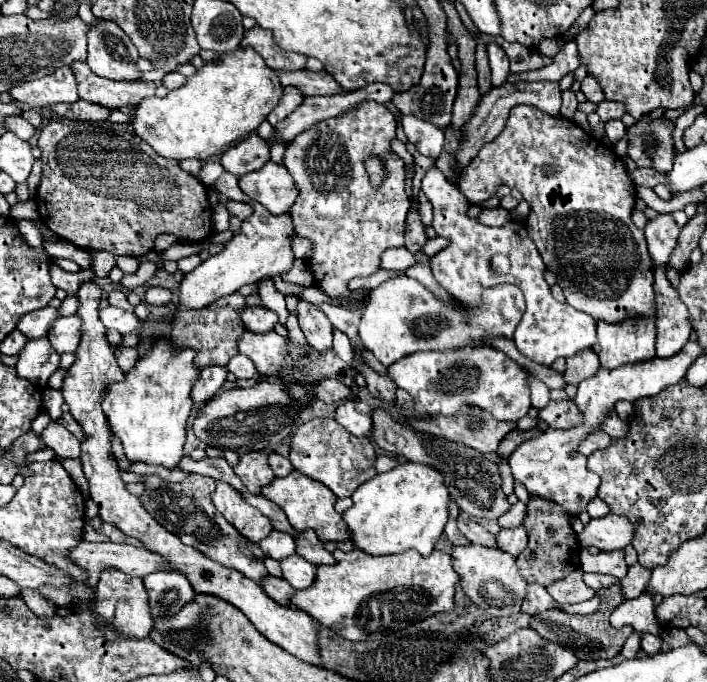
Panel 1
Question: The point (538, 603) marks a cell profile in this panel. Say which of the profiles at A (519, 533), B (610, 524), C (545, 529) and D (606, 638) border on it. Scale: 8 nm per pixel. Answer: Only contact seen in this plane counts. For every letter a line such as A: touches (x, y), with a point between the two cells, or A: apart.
A: apart
B: apart
C: touches (538, 585)
D: touches (544, 610)

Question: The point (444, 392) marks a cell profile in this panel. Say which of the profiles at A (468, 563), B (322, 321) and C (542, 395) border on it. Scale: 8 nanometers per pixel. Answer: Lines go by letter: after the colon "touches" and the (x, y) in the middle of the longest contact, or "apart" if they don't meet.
A: apart
B: apart
C: touches (529, 389)

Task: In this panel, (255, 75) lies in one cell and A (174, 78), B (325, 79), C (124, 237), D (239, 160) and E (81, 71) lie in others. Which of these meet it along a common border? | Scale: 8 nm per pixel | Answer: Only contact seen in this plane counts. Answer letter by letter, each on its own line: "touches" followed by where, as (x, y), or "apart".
A: touches (180, 86)
B: touches (278, 79)
C: touches (152, 148)
D: touches (229, 147)
E: touches (145, 98)

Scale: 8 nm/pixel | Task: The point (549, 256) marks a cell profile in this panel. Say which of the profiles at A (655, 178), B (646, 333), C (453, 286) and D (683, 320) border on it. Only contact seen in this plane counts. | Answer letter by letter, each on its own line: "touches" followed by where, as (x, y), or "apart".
A: touches (632, 180)
B: touches (625, 321)
C: touches (536, 246)
D: touches (653, 293)

